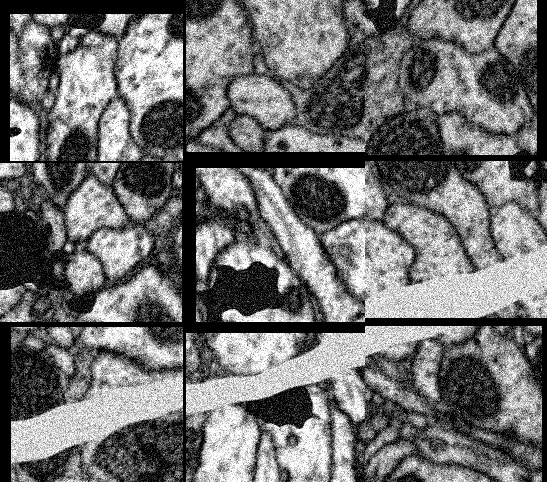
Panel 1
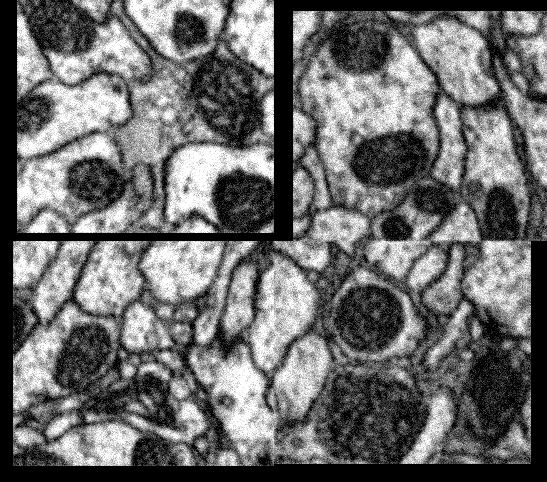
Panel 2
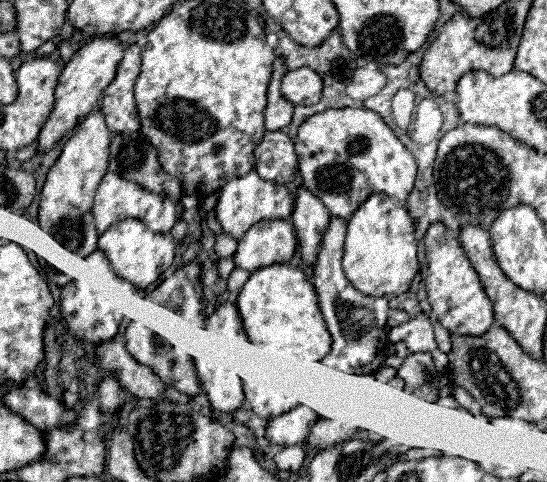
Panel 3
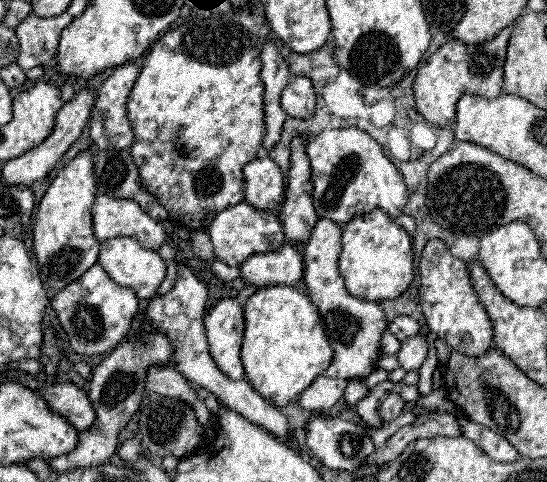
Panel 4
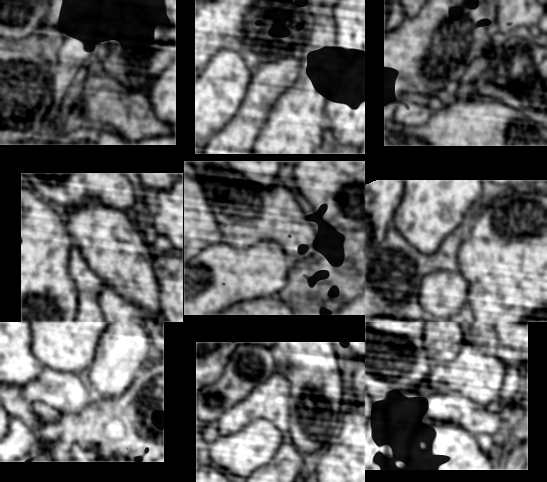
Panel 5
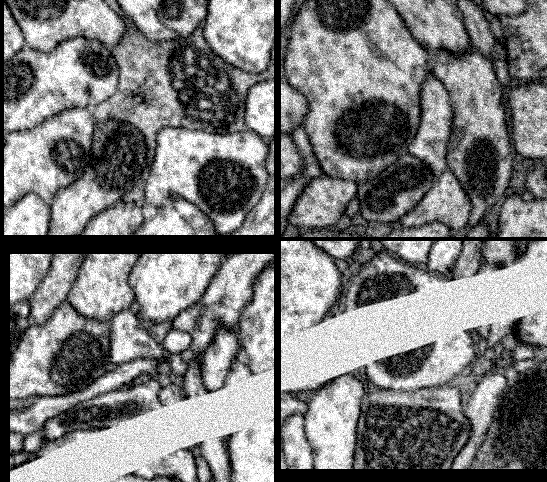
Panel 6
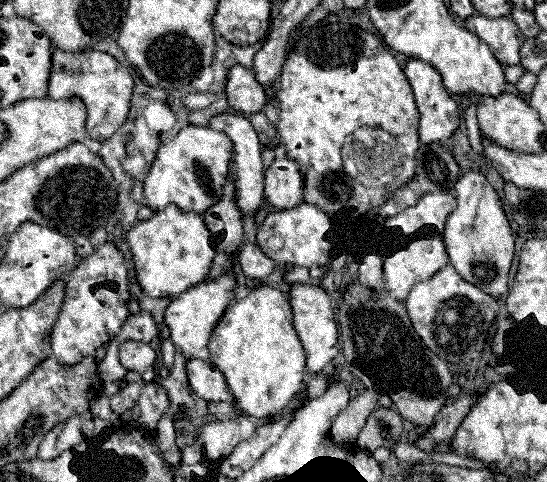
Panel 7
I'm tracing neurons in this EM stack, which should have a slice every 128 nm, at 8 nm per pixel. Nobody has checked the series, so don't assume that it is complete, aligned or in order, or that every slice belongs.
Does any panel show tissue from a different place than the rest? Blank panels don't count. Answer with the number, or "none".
none

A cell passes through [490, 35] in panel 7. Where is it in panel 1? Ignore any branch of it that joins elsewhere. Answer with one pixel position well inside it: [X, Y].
[18, 53]

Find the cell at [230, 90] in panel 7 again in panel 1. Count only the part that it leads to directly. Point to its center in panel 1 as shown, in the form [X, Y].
[259, 97]

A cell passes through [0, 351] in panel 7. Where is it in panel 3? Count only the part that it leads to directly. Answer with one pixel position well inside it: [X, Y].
[523, 314]

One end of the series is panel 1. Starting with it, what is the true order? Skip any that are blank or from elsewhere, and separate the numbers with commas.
1, 6, 2, 5, 3, 4, 7

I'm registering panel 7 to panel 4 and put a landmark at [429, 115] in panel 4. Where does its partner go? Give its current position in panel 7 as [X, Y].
[117, 115]

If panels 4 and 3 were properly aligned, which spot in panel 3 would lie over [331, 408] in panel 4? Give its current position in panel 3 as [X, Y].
[322, 432]

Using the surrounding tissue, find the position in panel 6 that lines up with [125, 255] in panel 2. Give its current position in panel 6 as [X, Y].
[116, 267]

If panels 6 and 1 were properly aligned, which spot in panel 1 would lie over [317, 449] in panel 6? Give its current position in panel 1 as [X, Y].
[249, 462]

